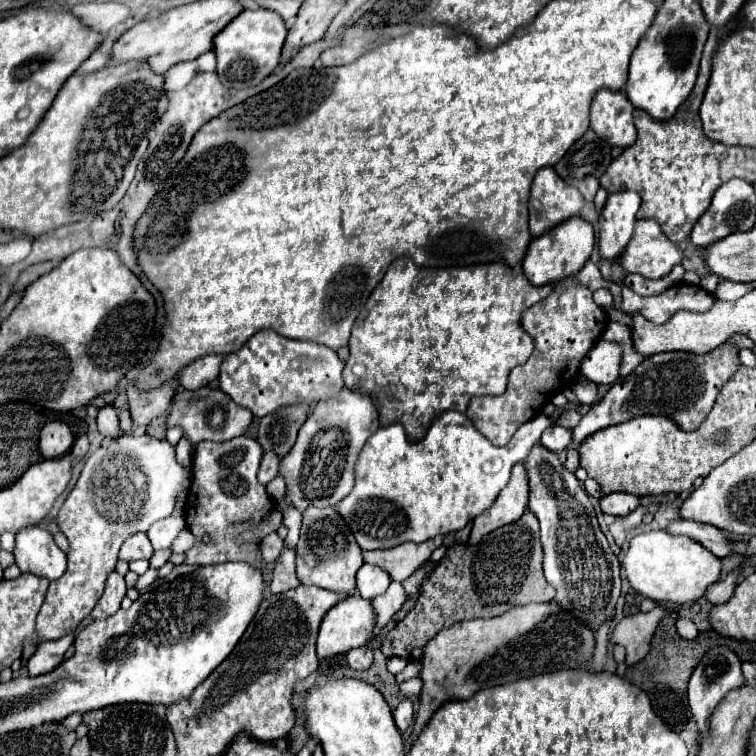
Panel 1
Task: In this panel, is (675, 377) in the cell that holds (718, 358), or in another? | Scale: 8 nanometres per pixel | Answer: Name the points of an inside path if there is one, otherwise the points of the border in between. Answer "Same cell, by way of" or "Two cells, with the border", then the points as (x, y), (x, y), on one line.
Same cell, by way of (696, 374)

